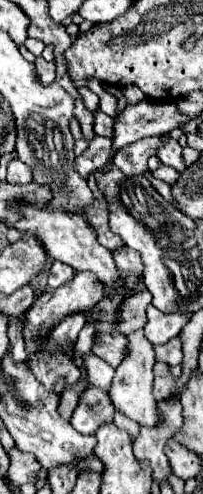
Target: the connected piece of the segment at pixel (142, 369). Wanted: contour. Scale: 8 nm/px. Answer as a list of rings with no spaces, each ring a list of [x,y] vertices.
[[[133,331],[127,335],[127,355],[123,363],[115,367],[115,375],[109,387],[109,395],[113,399],[115,409],[137,421],[139,425],[157,425],[161,421],[161,413],[157,409],[157,401],[153,399],[153,365],[155,365],[155,351],[153,345],[145,339],[143,331]]]

